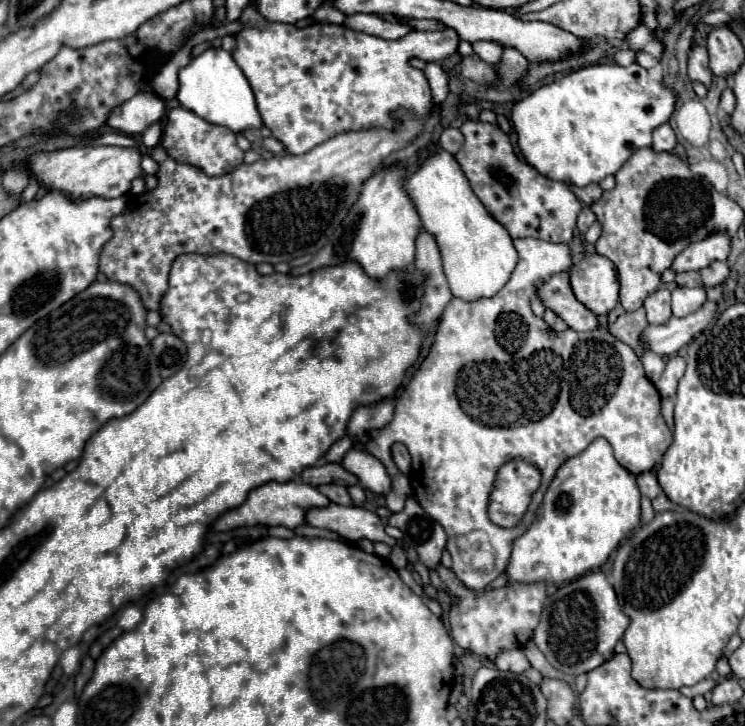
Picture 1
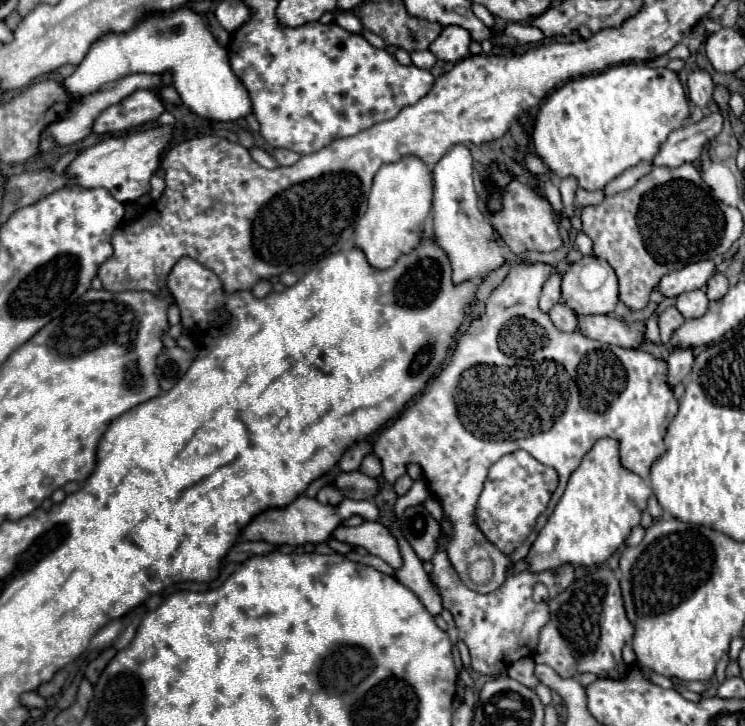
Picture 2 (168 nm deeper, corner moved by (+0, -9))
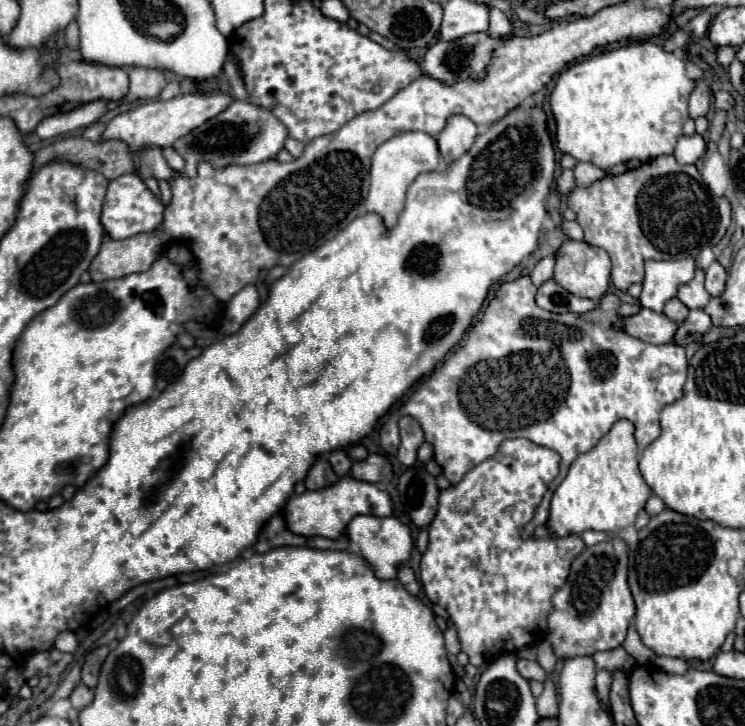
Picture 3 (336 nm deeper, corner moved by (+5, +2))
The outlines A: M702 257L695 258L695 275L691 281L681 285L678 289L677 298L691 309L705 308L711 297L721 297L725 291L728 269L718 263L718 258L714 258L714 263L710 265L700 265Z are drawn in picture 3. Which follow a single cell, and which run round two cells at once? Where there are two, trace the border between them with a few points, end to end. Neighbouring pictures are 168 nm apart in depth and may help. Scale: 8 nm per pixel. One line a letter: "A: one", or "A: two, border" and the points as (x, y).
A: two, border (705, 267), (704, 287), (711, 296)

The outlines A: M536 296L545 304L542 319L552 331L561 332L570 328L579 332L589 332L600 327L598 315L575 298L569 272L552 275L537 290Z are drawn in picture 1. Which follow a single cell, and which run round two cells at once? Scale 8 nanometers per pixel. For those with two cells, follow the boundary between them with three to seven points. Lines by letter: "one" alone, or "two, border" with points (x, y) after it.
A: two, border (546, 308), (550, 308), (568, 327)

